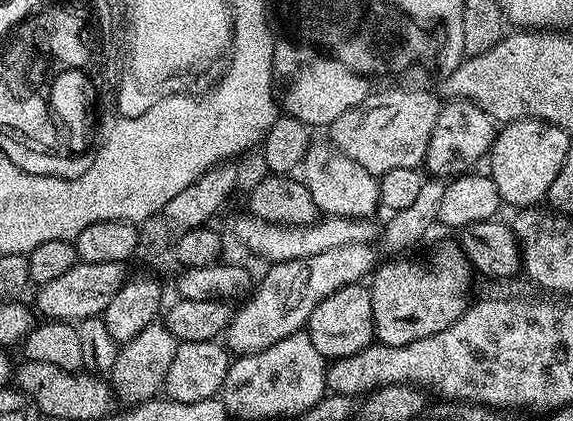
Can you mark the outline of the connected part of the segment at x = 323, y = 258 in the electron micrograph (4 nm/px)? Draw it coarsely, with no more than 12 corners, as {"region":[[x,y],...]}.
{"region":[[369,243],[274,262],[232,312],[234,356],[298,334],[378,266]]}

